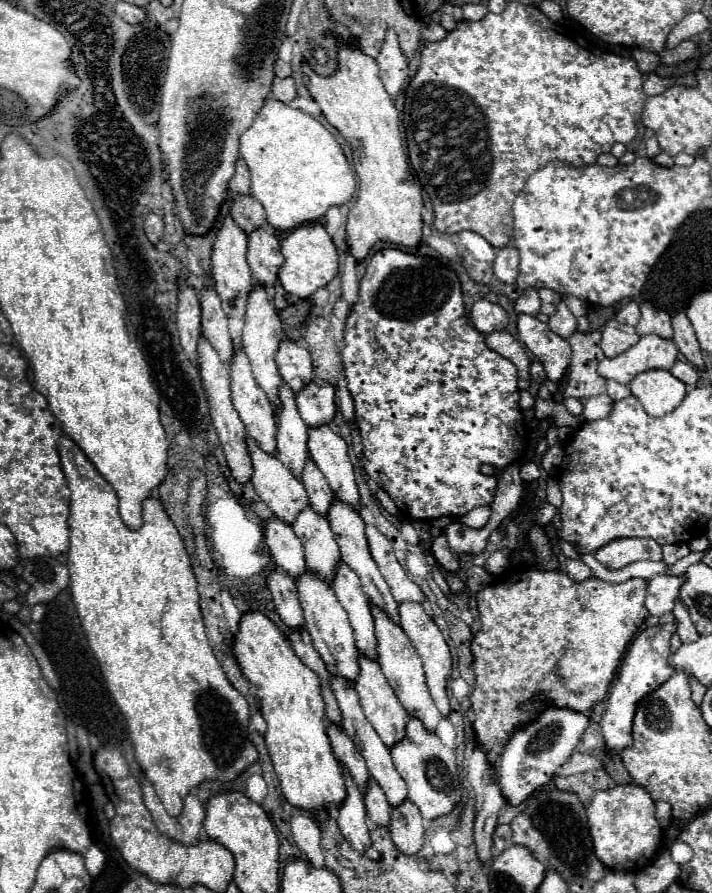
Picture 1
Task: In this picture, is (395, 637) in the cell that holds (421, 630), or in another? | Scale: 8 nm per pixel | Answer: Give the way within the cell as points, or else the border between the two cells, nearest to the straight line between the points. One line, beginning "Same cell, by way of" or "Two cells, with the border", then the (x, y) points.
Two cells, with the border (399, 625), (412, 642), (414, 649), (422, 657), (426, 683), (430, 695), (438, 708)

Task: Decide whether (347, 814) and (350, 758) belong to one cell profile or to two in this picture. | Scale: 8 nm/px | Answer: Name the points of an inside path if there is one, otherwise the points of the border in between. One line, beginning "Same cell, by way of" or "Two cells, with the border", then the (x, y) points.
Two cells, with the border (343, 768), (348, 770), (349, 776), (352, 777), (358, 789), (364, 794)

